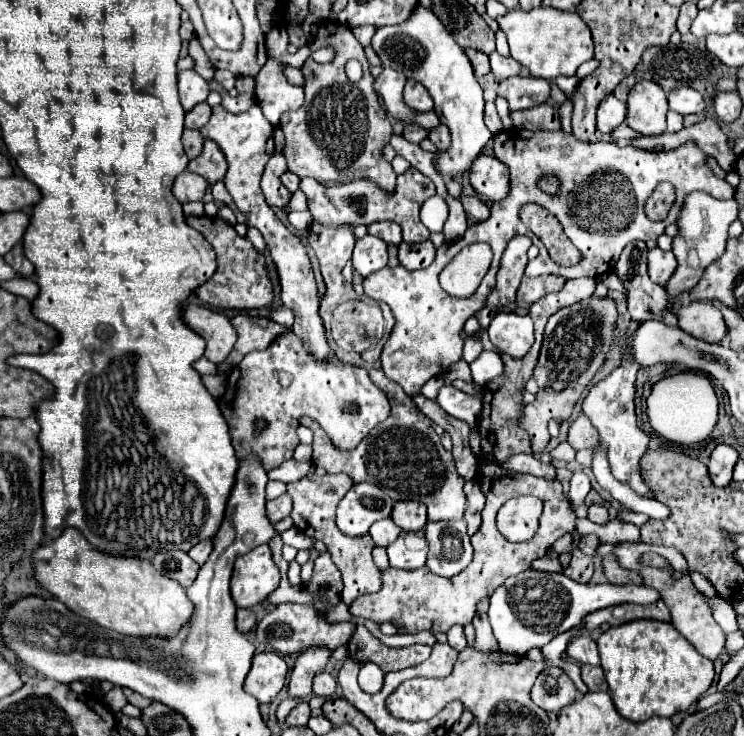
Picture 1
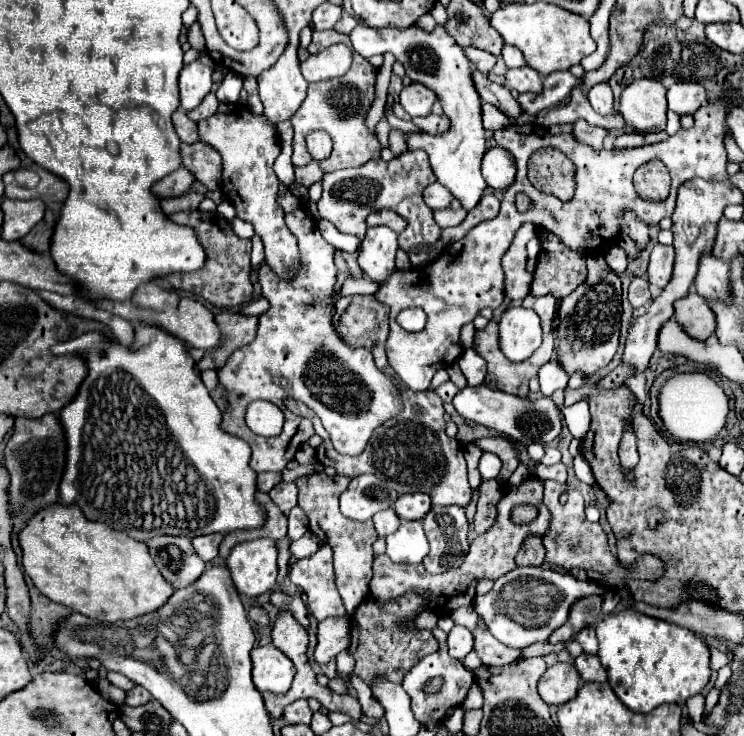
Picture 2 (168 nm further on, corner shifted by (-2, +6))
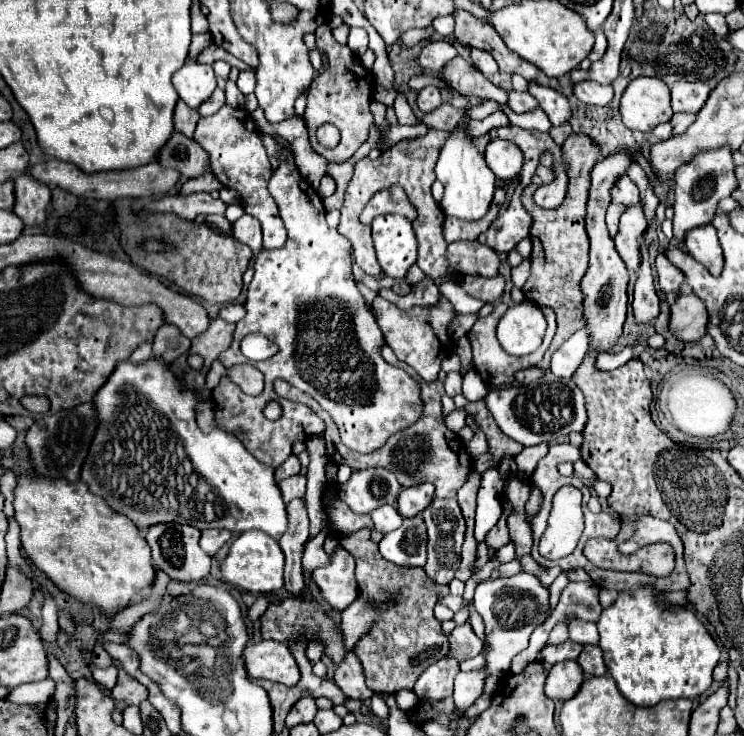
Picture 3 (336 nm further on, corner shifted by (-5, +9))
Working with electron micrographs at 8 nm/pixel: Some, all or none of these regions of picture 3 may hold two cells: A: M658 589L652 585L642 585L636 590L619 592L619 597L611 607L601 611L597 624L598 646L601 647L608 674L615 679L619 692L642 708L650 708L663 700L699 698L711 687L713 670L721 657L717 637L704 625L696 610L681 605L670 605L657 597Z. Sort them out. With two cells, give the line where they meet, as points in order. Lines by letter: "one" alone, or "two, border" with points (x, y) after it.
A: one

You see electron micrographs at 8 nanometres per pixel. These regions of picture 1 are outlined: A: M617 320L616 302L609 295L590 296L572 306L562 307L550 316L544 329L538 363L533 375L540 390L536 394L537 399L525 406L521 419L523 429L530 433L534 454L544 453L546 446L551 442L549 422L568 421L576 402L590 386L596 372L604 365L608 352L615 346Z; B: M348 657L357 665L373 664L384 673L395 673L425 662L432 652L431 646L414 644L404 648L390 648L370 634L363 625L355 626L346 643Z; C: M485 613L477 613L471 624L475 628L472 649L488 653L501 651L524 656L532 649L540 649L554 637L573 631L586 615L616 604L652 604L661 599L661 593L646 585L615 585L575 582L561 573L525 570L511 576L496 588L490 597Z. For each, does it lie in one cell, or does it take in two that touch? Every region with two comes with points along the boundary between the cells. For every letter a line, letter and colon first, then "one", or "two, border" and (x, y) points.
A: one
B: one
C: two, border (487, 614), (490, 629), (499, 650)

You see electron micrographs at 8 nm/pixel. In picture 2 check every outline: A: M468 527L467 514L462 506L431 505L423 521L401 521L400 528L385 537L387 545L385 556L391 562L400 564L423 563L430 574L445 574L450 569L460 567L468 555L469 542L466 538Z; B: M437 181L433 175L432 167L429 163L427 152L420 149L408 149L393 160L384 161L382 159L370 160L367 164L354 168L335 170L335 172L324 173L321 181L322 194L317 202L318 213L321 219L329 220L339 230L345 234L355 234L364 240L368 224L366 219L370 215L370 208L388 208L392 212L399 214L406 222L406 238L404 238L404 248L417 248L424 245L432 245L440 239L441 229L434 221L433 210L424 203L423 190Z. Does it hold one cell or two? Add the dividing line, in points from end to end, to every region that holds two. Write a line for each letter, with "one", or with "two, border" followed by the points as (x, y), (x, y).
A: two, border (423, 521), (422, 529), (428, 543), (428, 551), (423, 558), (423, 562)
B: one

